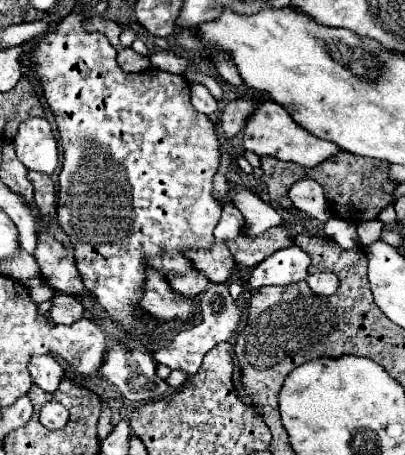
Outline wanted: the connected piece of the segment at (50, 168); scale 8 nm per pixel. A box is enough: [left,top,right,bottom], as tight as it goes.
[16,117,58,175]

